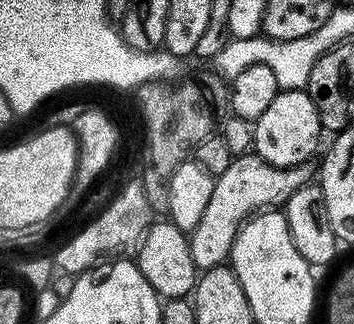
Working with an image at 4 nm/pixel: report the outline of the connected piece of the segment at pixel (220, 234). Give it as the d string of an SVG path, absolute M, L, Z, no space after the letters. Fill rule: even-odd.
M248 154L248 156L236 155L231 161L229 170L225 170L225 174L215 177L213 194L209 197L209 203L205 206L205 214L201 214L201 222L197 222L197 226L189 234L191 253L196 269L206 270L215 268L218 264L227 264L233 250L233 242L243 225L252 216L264 210L275 210L286 205L287 200L293 198L293 194L297 194L297 190L301 190L301 186L312 183L311 167L310 163L306 163L298 164L292 168L278 168L254 154Z

